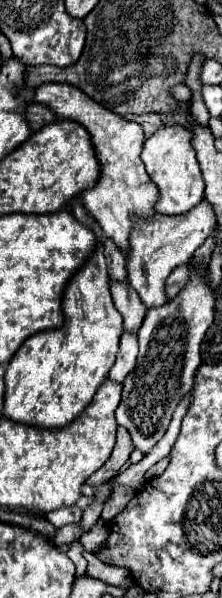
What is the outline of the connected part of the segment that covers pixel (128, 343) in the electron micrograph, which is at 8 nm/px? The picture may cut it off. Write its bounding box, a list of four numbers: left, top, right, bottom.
[109,332,137,384]

